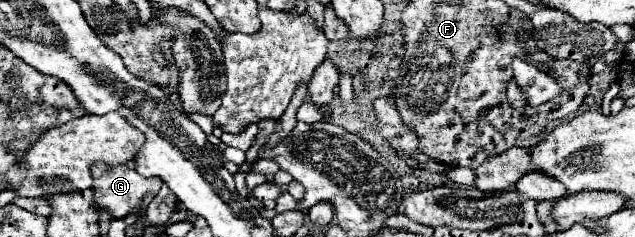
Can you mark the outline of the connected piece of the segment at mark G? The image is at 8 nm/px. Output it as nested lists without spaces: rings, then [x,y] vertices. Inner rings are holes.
[[[96,162],[92,166],[94,176],[94,200],[100,208],[110,210],[112,218],[124,218],[138,210],[146,196],[156,196],[164,184],[160,178],[146,178],[136,172],[136,168],[122,164],[110,166],[106,162]]]

